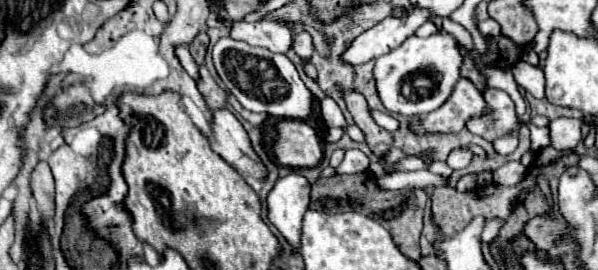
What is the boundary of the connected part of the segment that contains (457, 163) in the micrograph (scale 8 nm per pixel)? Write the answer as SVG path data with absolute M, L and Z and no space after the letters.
M455 148L449 158L447 158L447 164L453 168L453 170L461 170L465 166L469 166L469 162L473 160L473 152L469 148Z

